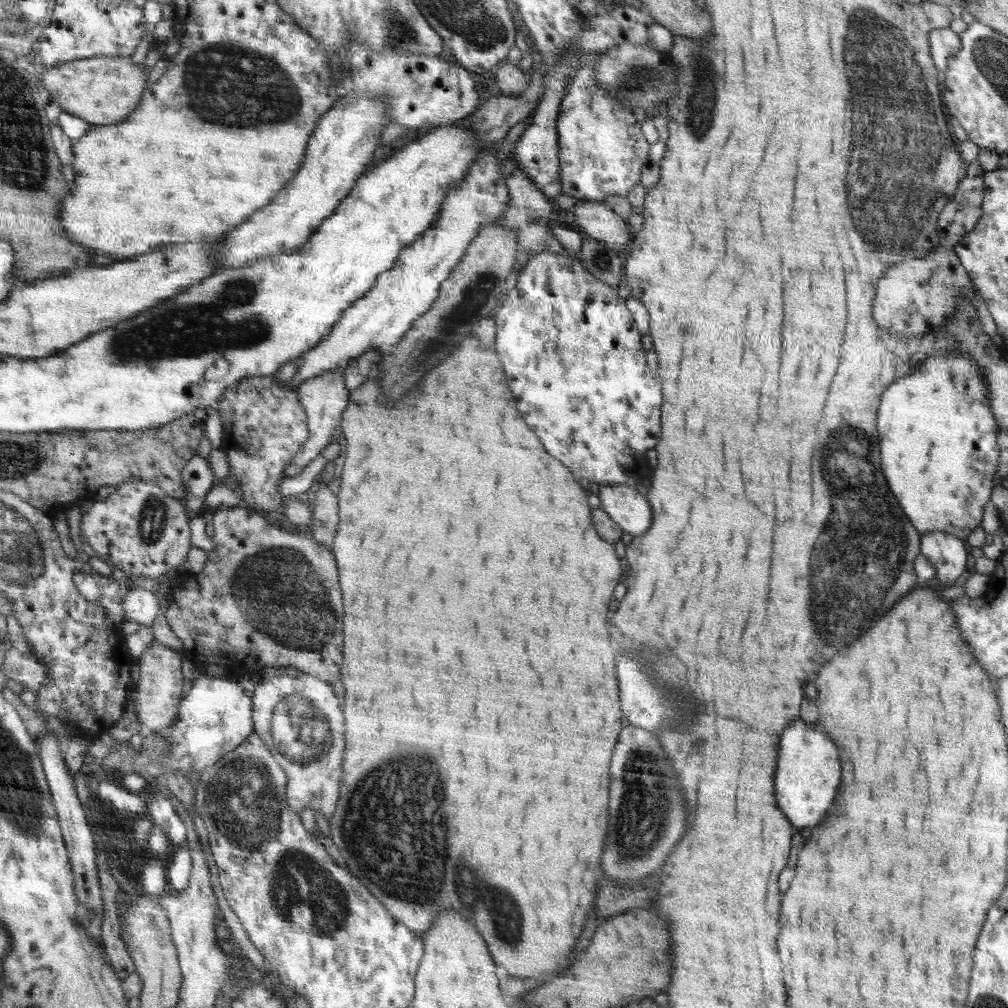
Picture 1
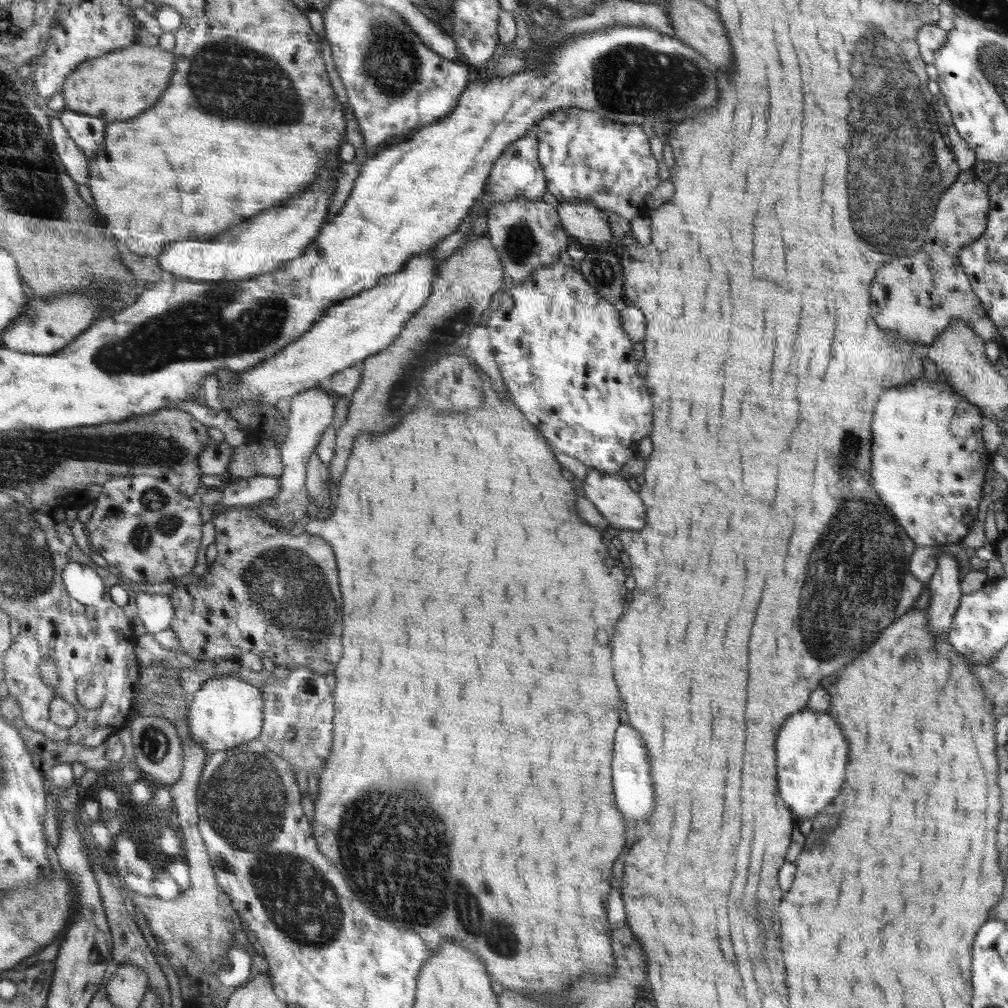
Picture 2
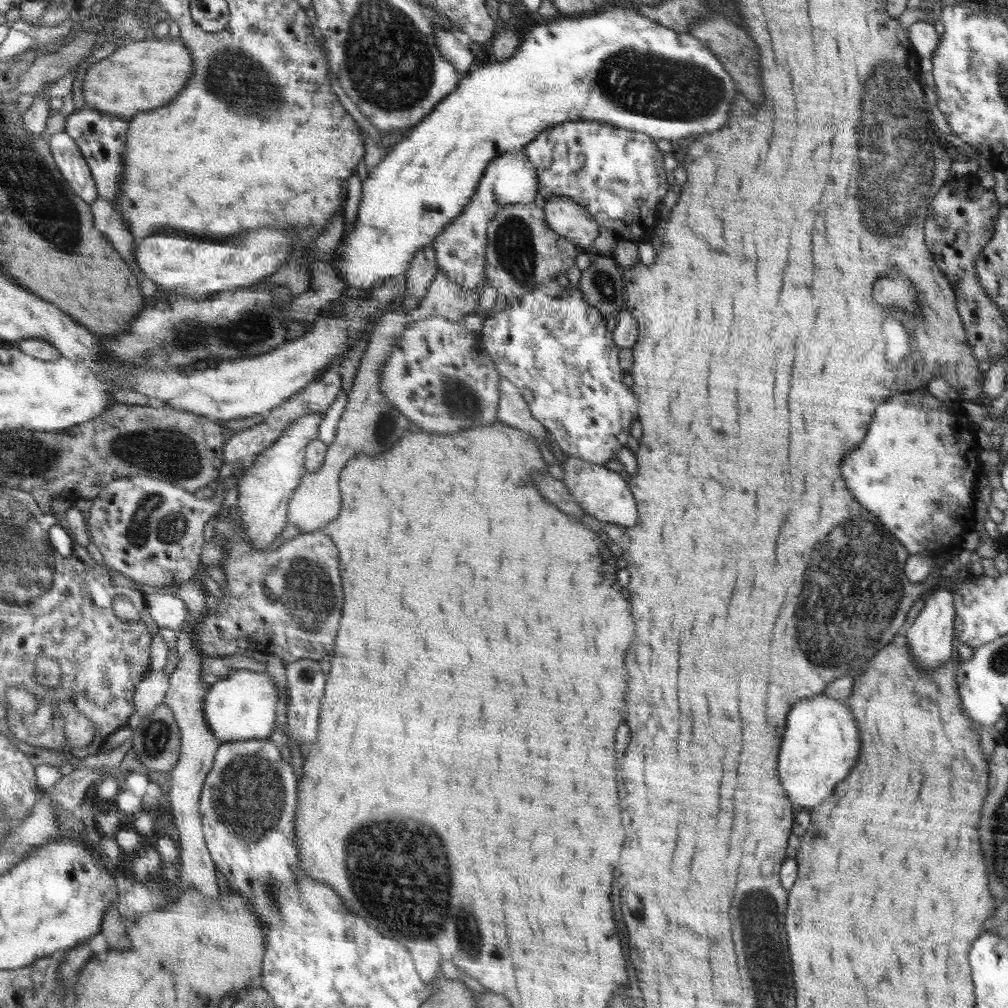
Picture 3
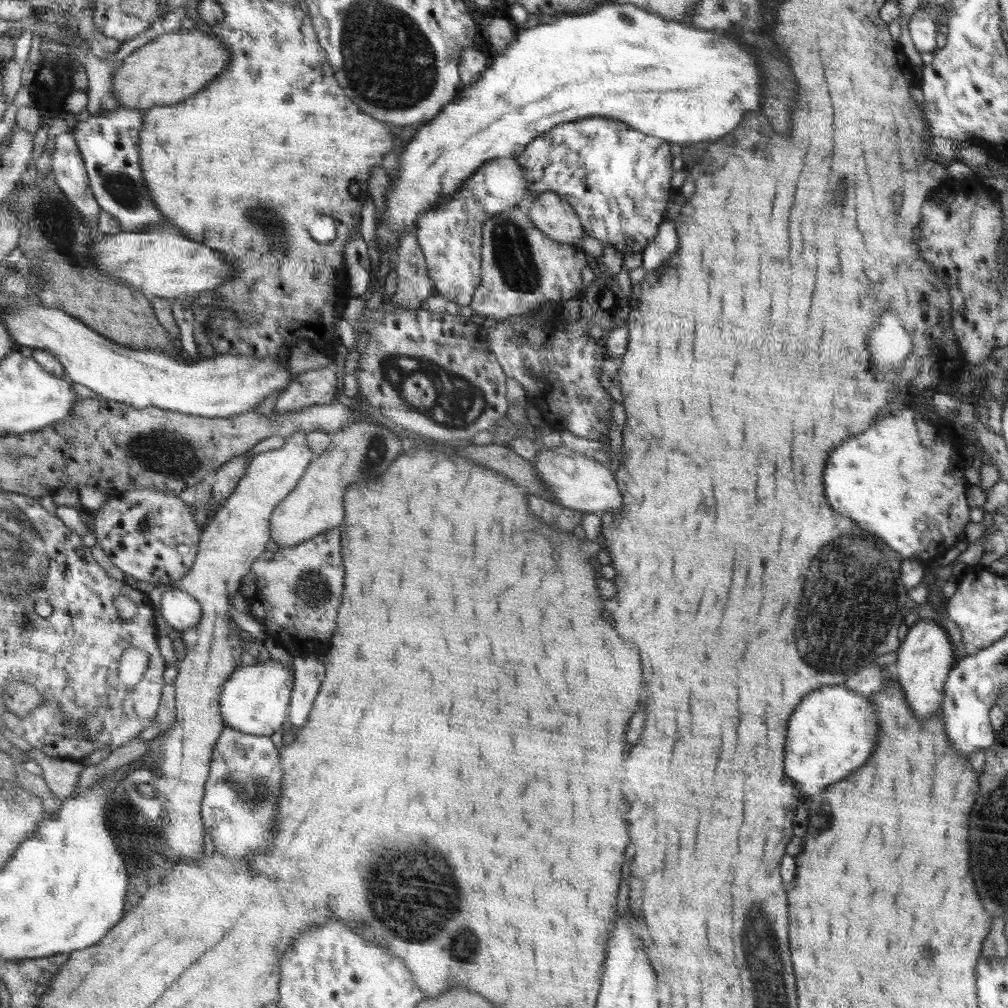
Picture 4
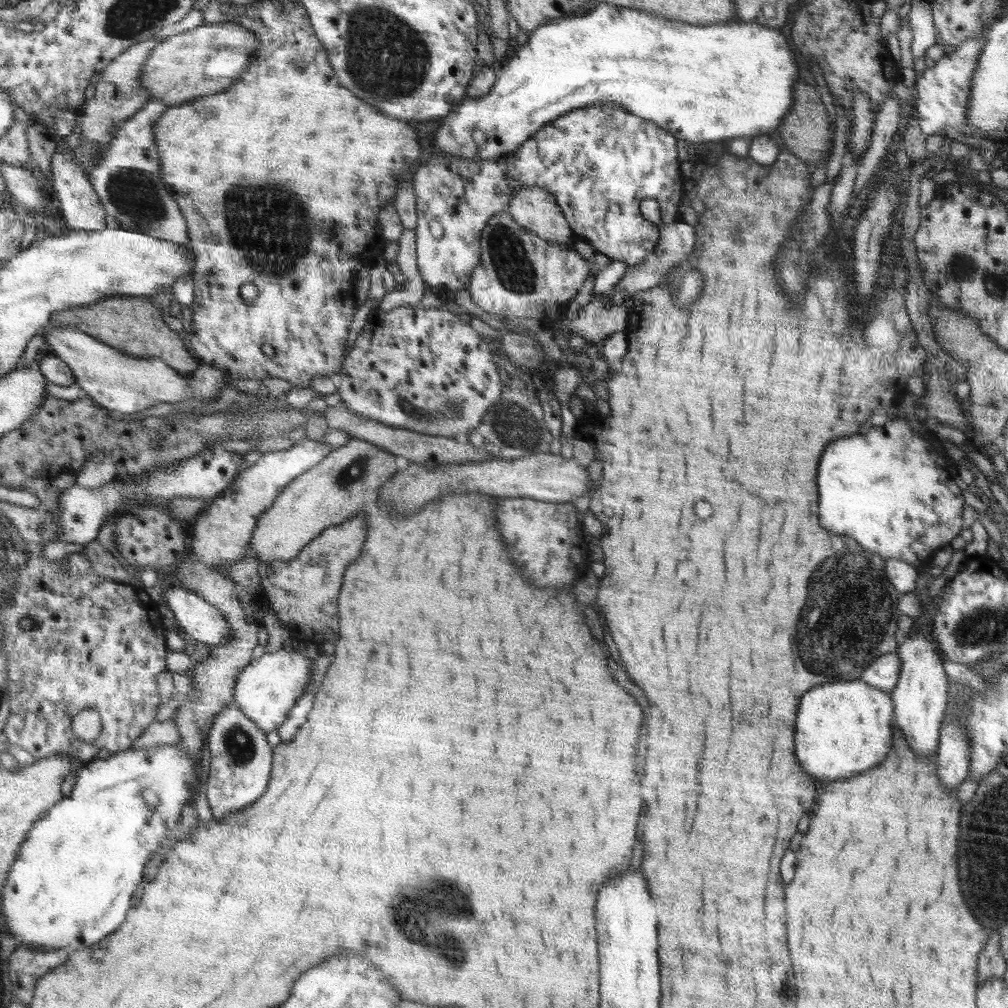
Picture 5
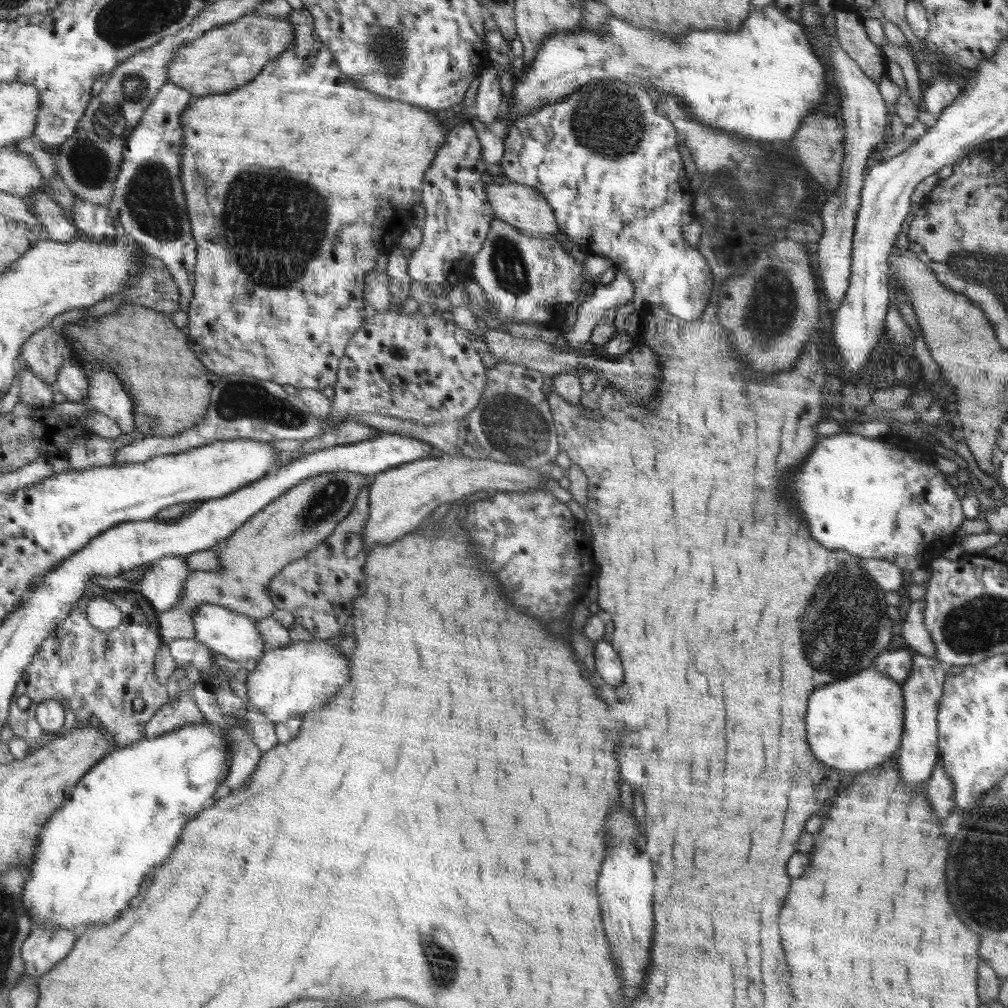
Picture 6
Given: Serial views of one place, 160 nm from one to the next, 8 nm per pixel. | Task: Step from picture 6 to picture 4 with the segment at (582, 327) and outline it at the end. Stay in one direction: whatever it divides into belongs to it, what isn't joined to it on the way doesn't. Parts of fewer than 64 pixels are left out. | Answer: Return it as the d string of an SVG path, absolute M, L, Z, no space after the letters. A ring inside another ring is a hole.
M666 222L659 226L656 238L646 246L642 254L642 264L646 273L656 270L664 260L668 260L678 250L678 232L674 222Z

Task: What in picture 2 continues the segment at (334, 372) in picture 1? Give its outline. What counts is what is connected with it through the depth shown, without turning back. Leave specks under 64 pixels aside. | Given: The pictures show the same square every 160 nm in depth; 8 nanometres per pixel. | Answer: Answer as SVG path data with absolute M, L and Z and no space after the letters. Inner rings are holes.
M320 387L308 389L292 398L290 413L285 419L289 432L285 435L285 440L280 443L279 447L281 461L284 465L283 473L277 477L281 489L278 496L262 500L264 517L268 521L274 522L279 529L303 518L308 508L310 500L305 478L308 472L309 458L313 456L324 431L333 422L334 403L330 398L330 392L323 392Z

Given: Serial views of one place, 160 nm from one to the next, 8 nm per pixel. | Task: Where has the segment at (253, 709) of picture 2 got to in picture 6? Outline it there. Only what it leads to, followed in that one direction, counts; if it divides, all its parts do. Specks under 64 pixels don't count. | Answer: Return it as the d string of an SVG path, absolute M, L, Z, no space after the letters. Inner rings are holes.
M321 639L312 642L292 641L288 646L276 650L266 651L265 656L257 661L257 666L249 672L245 685L247 688L247 702L251 702L257 712L261 712L268 720L274 723L284 722L295 714L303 715L321 709L328 701L332 701L336 694L344 688L344 682L348 682L350 670L348 660L338 647L326 643Z

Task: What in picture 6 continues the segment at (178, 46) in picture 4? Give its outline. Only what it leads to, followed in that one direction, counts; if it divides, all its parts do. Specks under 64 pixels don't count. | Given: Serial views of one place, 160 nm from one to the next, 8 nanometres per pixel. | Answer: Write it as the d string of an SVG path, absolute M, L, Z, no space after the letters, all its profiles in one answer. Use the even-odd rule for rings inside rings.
M258 7L228 24L221 24L190 41L170 62L167 80L190 90L195 98L228 93L248 85L261 70L296 44L296 27L289 18L275 17Z

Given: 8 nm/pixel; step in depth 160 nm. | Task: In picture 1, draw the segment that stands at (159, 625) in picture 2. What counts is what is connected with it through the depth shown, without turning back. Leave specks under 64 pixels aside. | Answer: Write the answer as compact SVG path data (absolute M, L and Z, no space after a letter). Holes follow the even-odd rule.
M146 588L133 589L126 598L126 618L144 626L154 626L156 617L161 614L160 600L154 591Z

